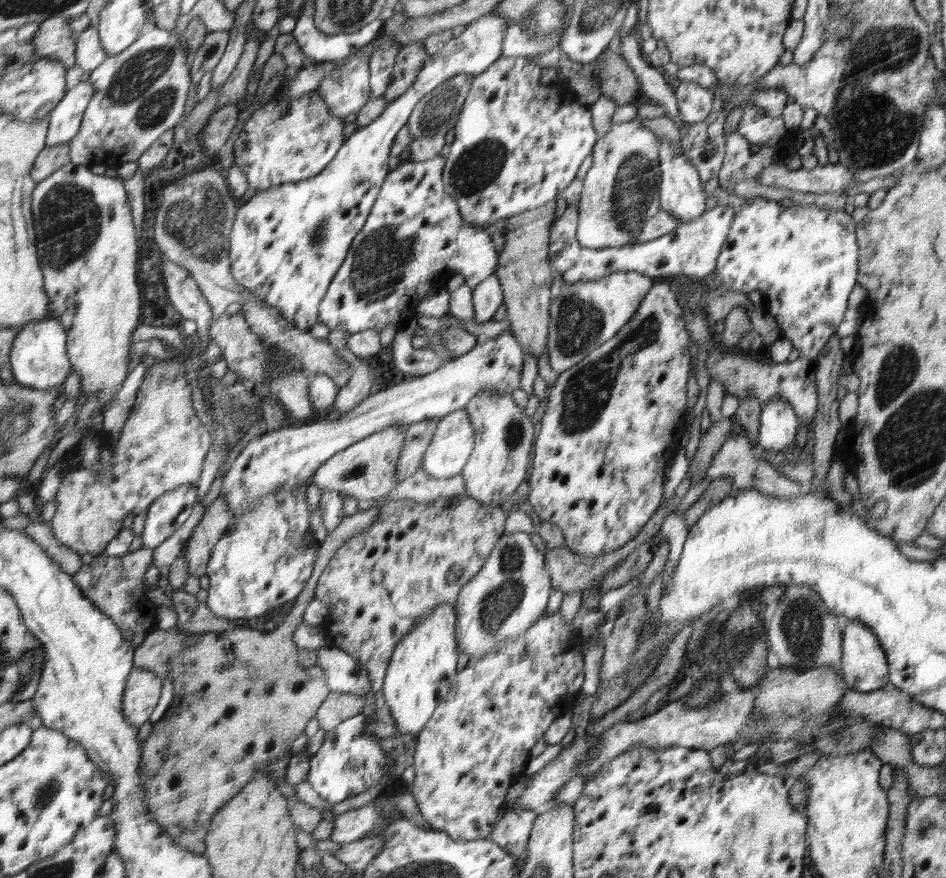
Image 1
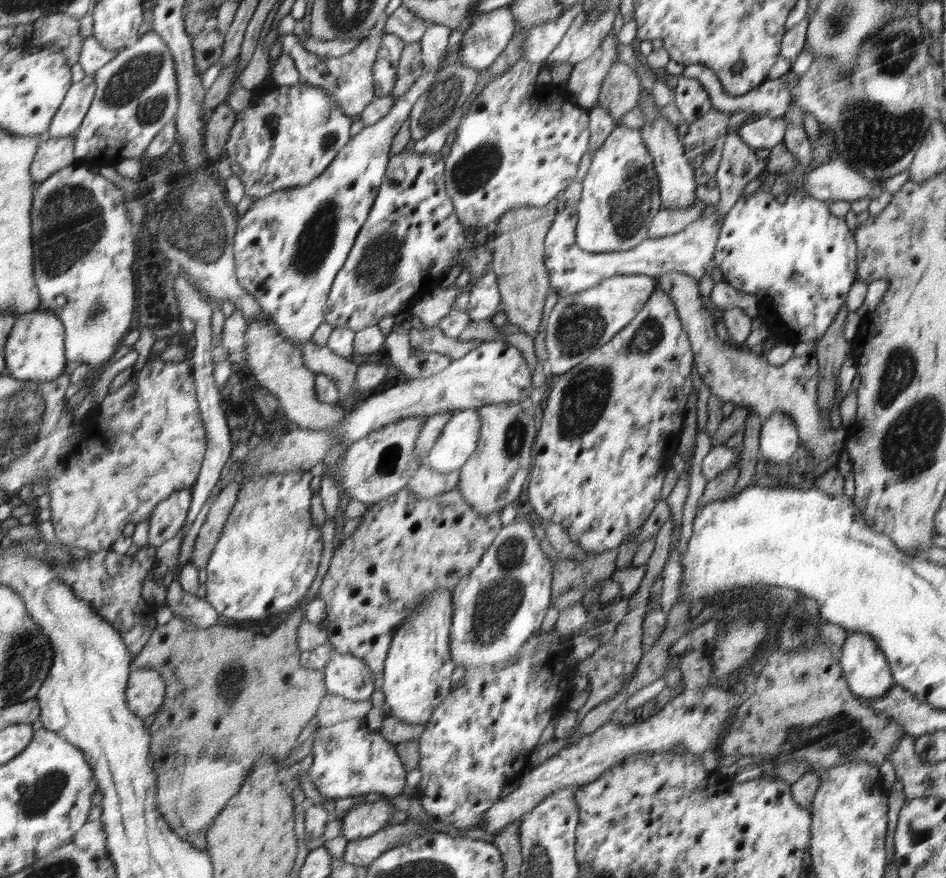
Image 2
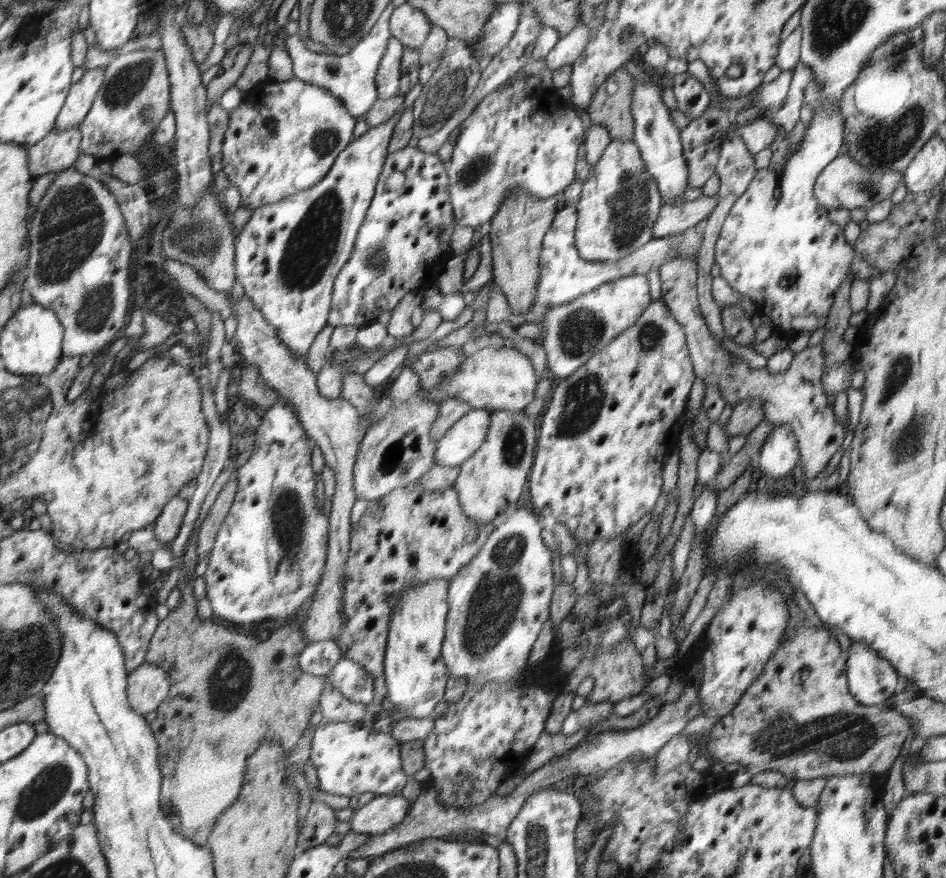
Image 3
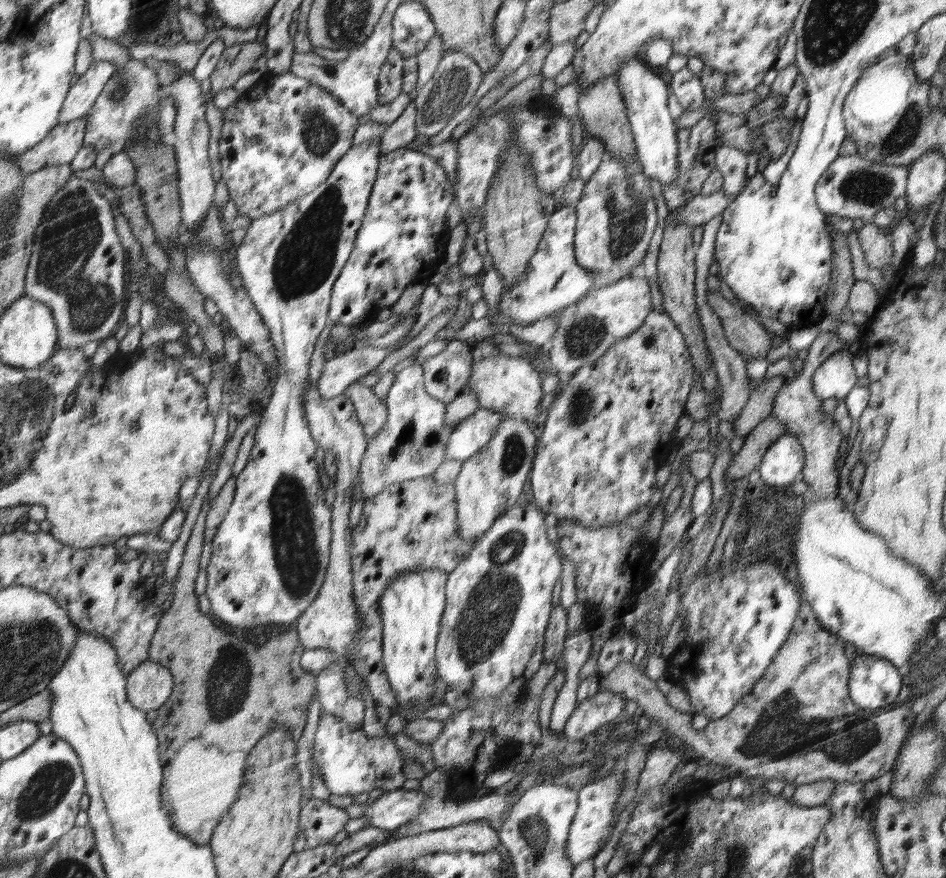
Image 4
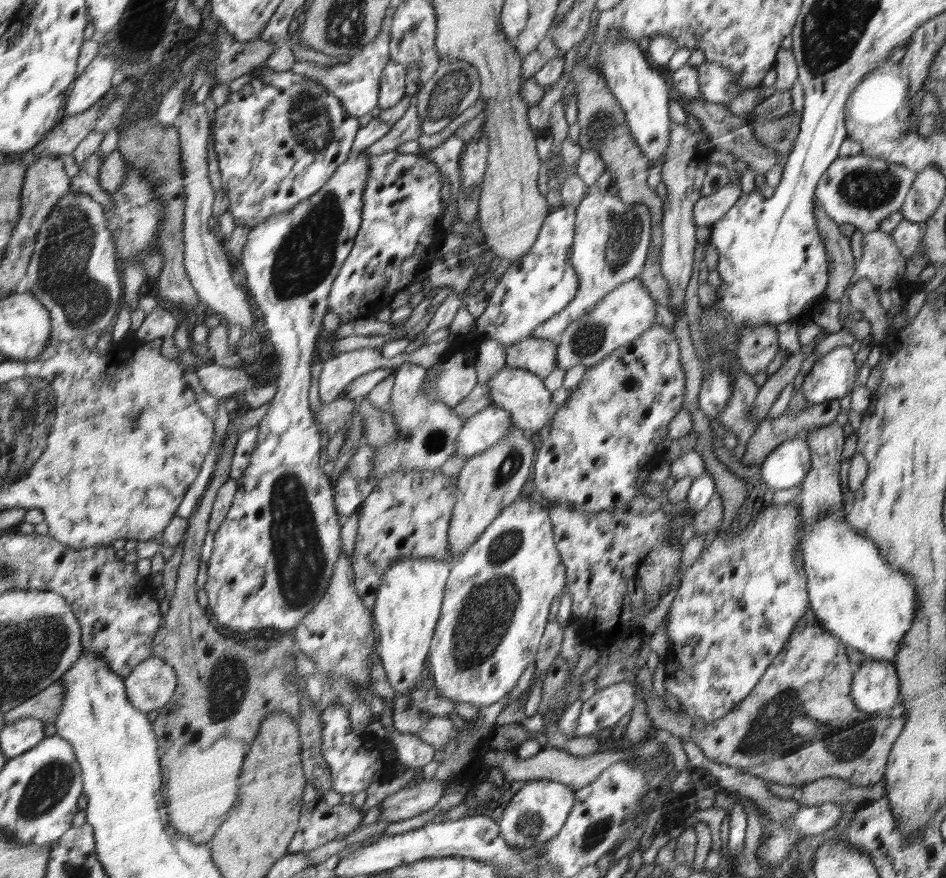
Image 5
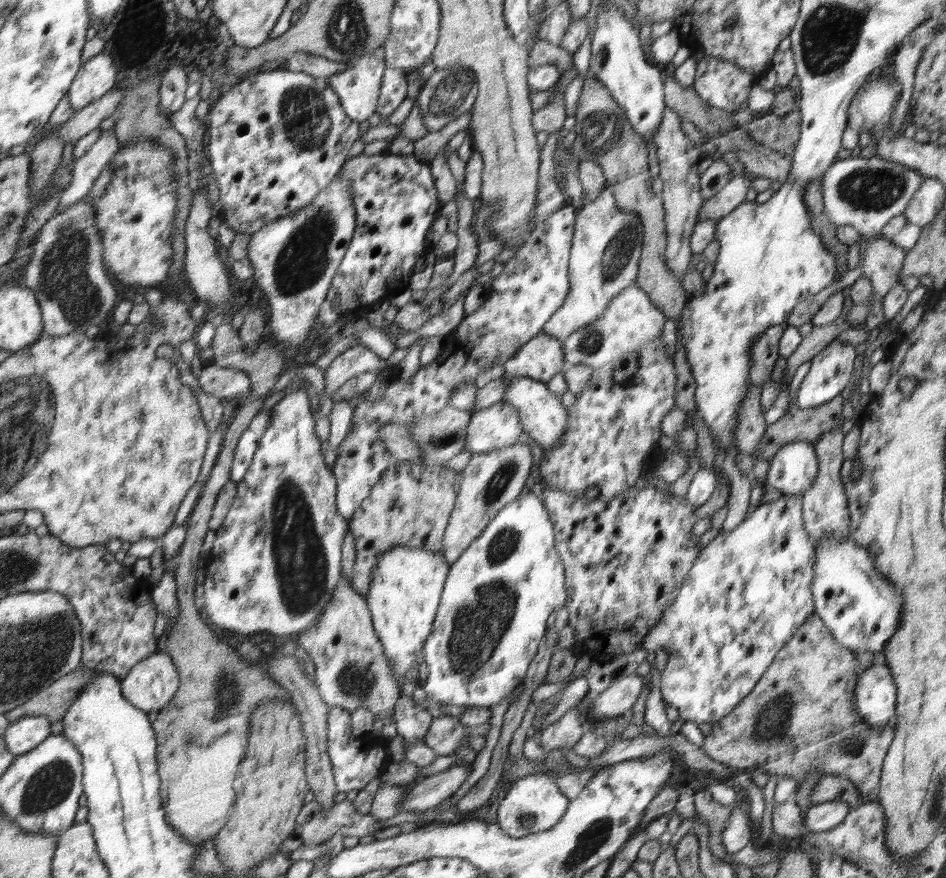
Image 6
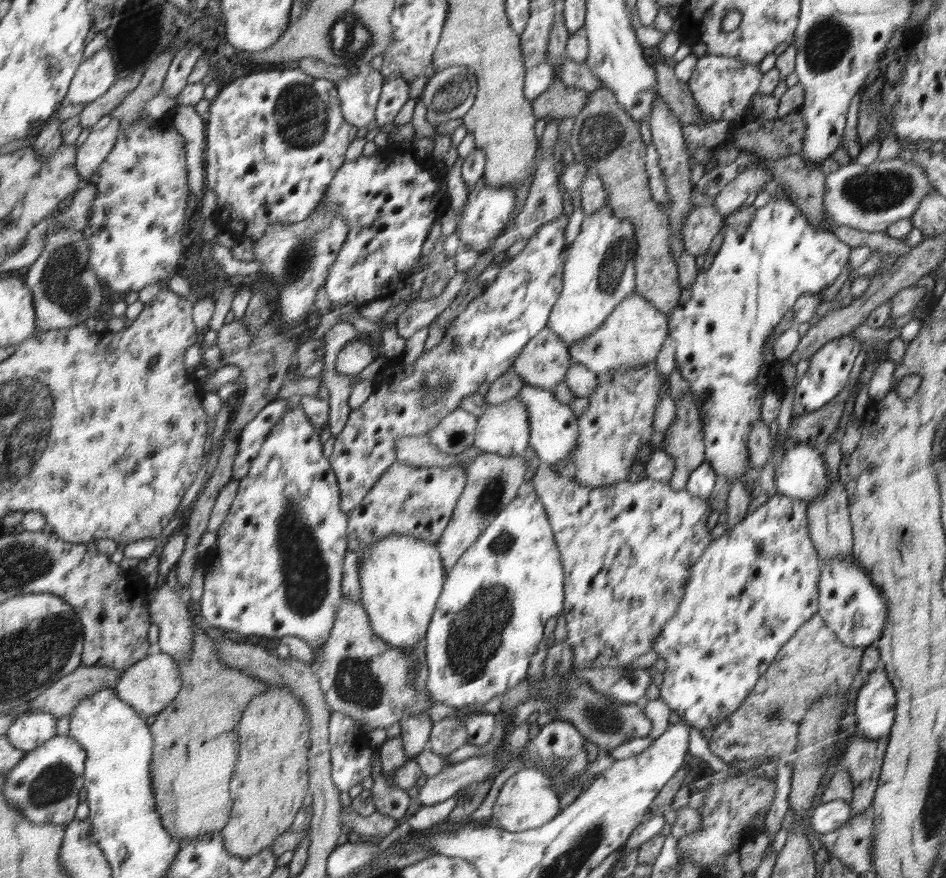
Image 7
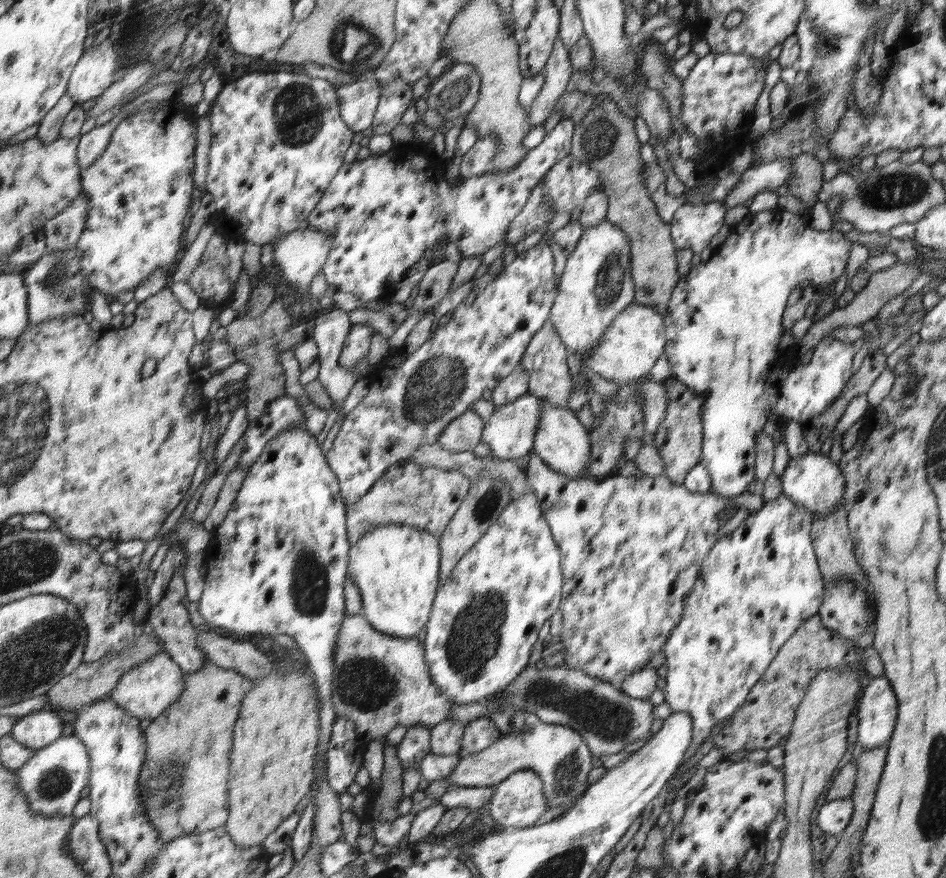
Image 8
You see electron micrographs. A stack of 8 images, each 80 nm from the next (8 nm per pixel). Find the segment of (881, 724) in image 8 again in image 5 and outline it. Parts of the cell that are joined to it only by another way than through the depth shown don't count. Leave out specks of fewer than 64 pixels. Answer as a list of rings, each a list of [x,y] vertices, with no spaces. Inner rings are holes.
[[[867,658],[854,675],[854,704],[874,716],[891,716],[897,711],[900,686],[898,668],[893,662],[882,665]]]

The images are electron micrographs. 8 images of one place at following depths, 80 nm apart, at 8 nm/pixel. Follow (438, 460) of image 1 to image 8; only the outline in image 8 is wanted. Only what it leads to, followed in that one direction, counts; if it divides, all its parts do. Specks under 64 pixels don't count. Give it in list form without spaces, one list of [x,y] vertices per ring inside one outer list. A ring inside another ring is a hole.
[[[525,393],[513,402],[495,407],[492,414],[491,418],[485,421],[481,441],[488,444],[492,457],[496,459],[524,461],[533,450],[539,420],[543,416],[538,397]]]

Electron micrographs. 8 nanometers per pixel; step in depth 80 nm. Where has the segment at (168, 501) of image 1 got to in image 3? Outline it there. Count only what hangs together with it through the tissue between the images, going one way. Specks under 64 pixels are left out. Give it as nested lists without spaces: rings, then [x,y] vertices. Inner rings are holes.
[[[180,495],[175,496],[168,503],[162,516],[160,516],[158,522],[154,525],[156,534],[162,542],[170,543],[178,538],[190,505],[190,499],[184,499]]]

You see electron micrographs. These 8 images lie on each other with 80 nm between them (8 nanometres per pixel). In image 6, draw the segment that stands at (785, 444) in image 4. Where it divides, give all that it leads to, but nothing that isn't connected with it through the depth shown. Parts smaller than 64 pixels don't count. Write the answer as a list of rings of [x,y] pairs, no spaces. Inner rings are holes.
[[[807,441],[791,442],[770,459],[766,483],[784,495],[802,495],[816,479],[815,448]]]

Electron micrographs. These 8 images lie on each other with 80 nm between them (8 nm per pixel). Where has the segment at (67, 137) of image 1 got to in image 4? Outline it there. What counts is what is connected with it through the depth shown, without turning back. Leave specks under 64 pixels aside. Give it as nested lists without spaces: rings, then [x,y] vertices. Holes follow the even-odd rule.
[[[95,61],[91,69],[71,88],[65,102],[61,123],[66,124],[88,117],[106,85],[116,73],[117,66],[113,61]]]

